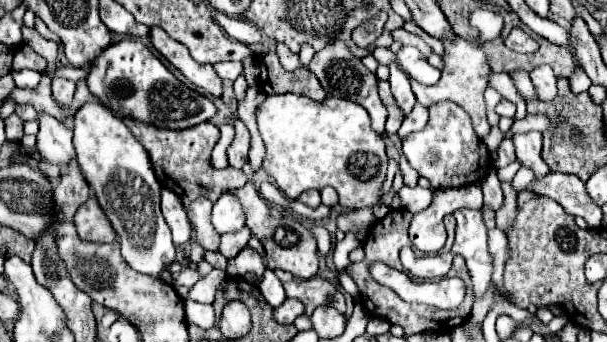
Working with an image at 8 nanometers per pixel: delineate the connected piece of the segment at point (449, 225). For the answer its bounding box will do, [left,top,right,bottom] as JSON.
[443,214,455,252]

